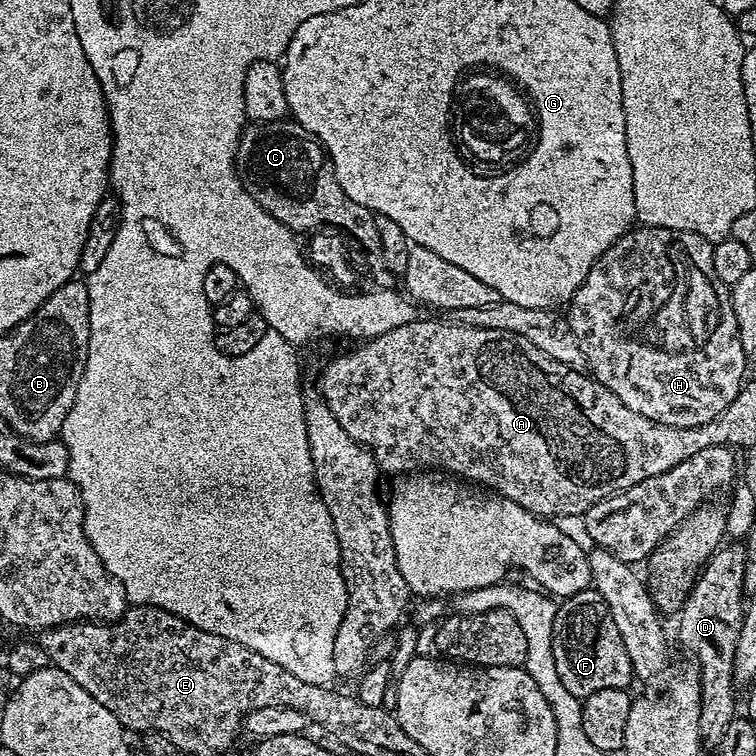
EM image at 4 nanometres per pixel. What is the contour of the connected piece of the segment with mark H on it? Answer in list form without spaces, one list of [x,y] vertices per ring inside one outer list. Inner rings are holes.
[[[636,226],[624,233],[620,239],[613,242],[599,258],[590,266],[590,274],[578,286],[566,308],[570,326],[574,330],[574,338],[578,338],[578,346],[582,350],[591,375],[602,386],[609,388],[622,402],[622,406],[630,406],[634,414],[642,414],[642,418],[650,418],[666,426],[682,426],[683,428],[700,428],[706,422],[718,418],[730,402],[740,393],[745,383],[744,368],[746,361],[742,350],[742,338],[738,334],[738,318],[734,318],[734,306],[729,285],[723,284],[714,275],[713,241],[706,239],[697,232],[674,230],[673,228],[649,228]]]

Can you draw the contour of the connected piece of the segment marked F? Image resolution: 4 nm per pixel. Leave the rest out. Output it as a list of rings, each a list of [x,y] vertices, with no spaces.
[[[592,586],[567,597],[557,607],[552,645],[558,678],[562,678],[562,686],[570,694],[583,698],[598,690],[627,689],[628,683],[634,680],[630,655],[622,644],[610,607]]]

